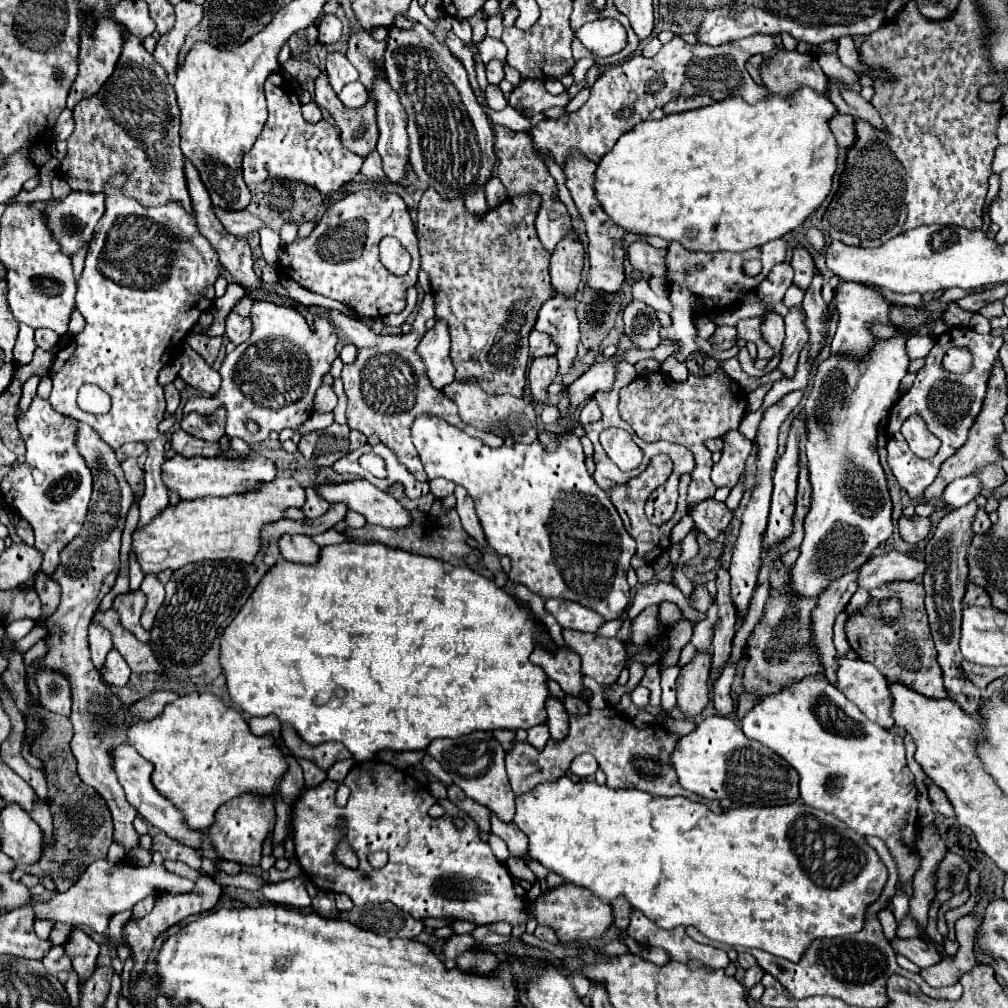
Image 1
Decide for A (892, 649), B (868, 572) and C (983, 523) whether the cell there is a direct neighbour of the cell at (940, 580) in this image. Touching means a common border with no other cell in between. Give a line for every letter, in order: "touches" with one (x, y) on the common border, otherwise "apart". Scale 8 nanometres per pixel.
A: touches (932, 638)
B: touches (924, 569)
C: touches (972, 522)

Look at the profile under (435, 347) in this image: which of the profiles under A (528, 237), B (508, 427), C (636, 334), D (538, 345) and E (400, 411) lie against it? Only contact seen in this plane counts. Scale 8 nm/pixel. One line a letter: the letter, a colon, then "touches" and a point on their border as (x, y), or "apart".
A: touches (450, 346)
B: touches (447, 384)
C: apart
D: apart
E: touches (425, 364)

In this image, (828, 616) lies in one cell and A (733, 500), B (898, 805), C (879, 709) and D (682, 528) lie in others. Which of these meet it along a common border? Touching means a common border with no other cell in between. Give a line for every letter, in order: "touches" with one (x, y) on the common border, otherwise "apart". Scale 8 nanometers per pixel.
A: apart
B: touches (828, 679)
C: touches (834, 646)
D: apart

